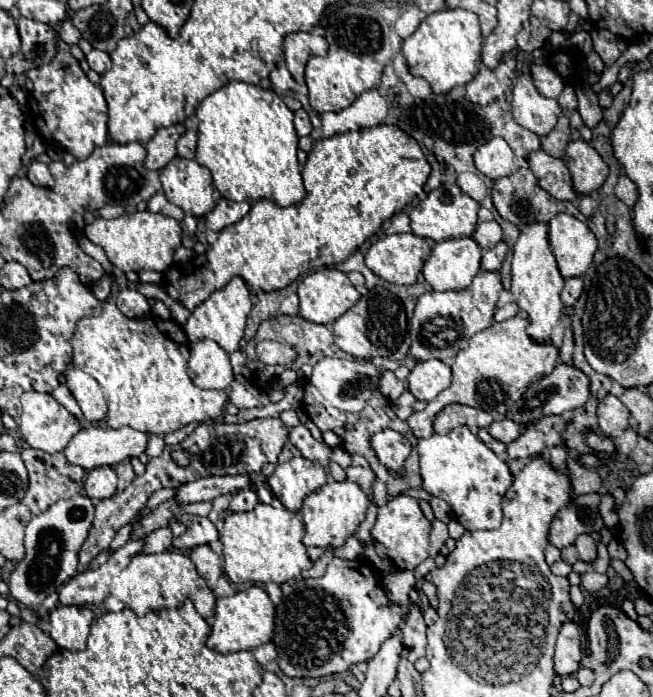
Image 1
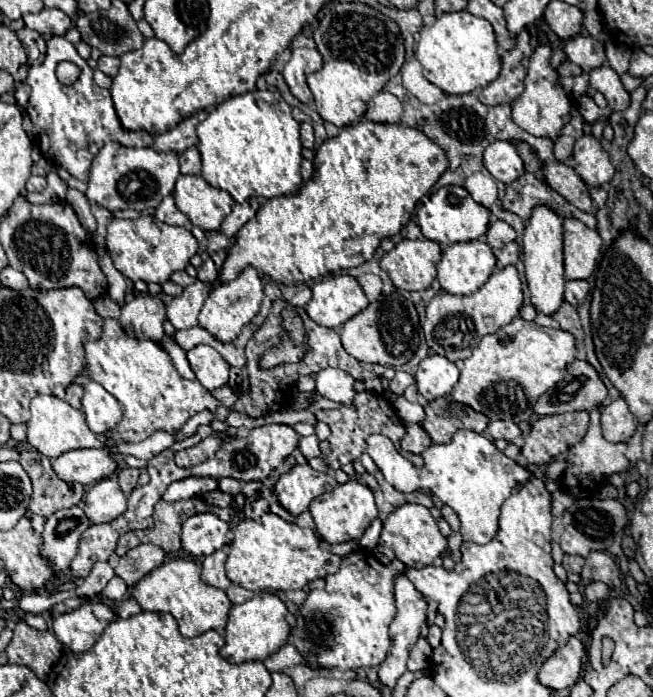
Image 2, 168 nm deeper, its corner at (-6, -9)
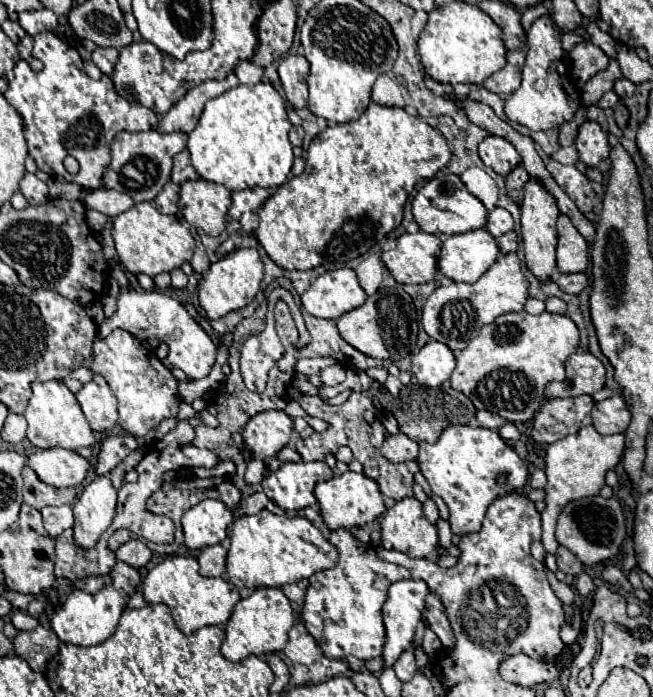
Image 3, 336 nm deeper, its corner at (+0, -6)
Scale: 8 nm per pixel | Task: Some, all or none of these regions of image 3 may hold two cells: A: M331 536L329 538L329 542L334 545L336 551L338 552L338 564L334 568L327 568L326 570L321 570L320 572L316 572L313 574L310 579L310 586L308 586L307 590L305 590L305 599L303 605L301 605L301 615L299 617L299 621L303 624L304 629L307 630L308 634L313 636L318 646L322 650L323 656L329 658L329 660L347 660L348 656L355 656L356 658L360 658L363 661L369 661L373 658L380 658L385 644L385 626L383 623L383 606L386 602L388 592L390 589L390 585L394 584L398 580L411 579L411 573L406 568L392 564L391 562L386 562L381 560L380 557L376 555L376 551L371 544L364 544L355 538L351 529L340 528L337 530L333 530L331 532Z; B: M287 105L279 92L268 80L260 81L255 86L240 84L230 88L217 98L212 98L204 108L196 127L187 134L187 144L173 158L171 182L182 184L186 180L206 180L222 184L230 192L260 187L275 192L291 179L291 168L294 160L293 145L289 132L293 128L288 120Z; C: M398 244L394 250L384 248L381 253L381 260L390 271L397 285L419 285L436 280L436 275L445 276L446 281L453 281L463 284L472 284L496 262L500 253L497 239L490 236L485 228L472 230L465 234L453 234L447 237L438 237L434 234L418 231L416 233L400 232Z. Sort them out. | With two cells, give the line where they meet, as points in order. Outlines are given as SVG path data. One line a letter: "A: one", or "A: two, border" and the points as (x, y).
A: one
B: two, border (187, 146), (191, 166), (199, 178)
C: two, border (442, 237), (436, 262), (436, 271), (438, 273)

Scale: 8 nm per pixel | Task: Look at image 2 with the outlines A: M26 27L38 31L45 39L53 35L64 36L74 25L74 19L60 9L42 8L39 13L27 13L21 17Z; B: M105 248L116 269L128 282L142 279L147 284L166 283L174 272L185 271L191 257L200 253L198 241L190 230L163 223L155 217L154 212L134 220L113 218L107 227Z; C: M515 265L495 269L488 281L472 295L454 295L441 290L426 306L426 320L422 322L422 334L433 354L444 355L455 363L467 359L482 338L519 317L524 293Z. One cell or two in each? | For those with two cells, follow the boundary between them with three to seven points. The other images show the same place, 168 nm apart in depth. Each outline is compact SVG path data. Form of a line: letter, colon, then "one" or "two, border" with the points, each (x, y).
A: one
B: one
C: one

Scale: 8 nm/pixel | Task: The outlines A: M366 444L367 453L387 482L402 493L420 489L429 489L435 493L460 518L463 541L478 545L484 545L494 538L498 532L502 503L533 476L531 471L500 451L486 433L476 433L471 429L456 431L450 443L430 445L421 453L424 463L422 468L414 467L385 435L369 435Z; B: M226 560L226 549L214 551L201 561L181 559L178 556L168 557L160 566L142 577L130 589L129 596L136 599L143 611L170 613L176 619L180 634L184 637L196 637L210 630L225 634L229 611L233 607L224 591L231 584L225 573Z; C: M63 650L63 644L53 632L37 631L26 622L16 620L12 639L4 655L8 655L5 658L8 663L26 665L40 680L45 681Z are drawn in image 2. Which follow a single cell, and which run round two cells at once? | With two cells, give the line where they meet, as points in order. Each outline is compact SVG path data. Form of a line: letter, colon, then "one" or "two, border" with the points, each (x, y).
A: one
B: two, border (200, 561), (200, 577), (206, 583), (223, 590)
C: one

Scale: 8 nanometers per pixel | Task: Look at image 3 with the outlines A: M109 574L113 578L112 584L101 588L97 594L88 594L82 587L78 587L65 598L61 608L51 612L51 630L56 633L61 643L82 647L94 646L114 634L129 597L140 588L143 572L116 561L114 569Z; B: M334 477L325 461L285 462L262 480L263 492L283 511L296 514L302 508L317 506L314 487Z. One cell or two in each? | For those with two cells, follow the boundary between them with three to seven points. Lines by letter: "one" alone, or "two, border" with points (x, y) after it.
A: one
B: one

